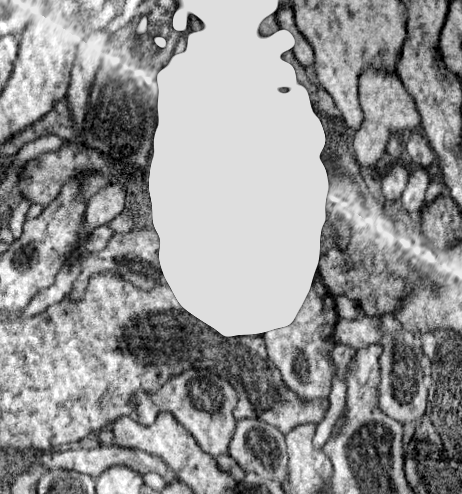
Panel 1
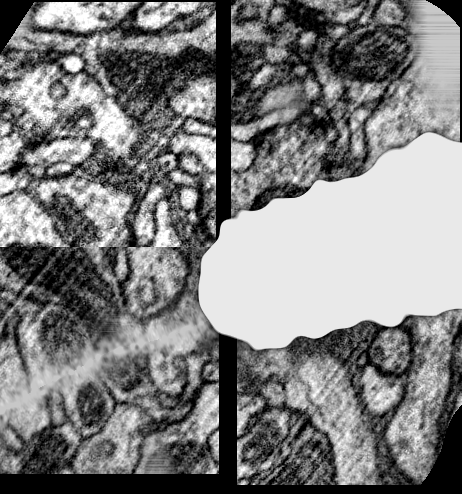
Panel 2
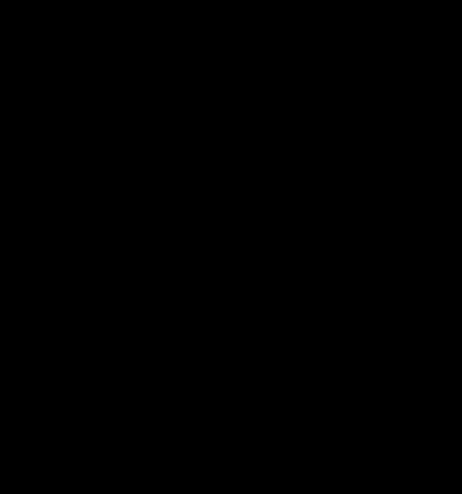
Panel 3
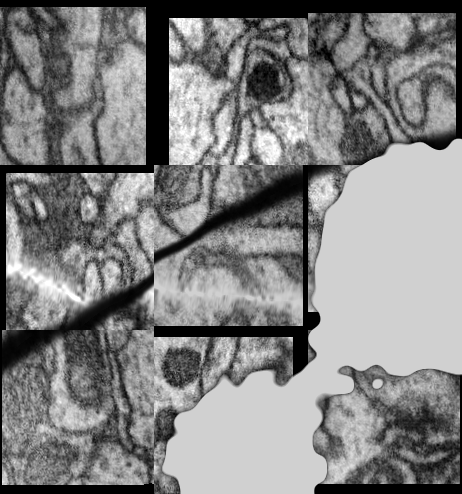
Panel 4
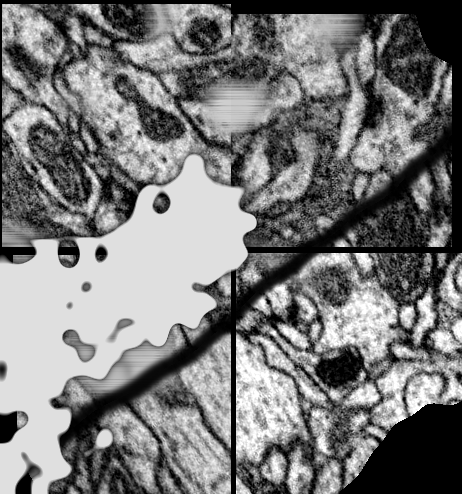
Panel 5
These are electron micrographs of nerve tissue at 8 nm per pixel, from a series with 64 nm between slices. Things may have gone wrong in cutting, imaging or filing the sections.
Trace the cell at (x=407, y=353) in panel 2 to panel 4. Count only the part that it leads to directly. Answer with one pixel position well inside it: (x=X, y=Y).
(x=45, y=315)

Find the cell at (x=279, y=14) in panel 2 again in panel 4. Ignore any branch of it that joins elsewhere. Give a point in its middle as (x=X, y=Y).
(x=340, y=92)

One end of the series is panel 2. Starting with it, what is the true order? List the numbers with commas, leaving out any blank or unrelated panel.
2, 1, 5, 4

